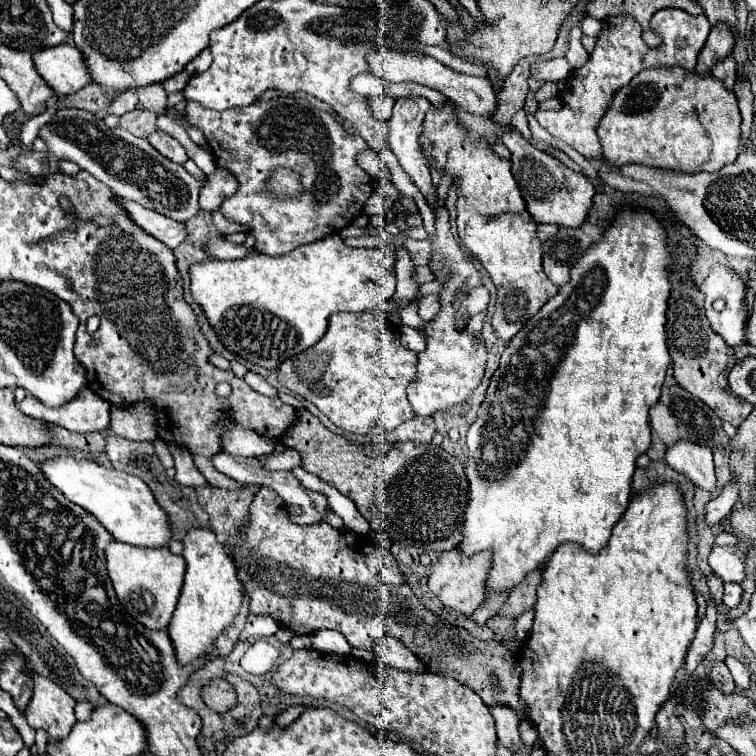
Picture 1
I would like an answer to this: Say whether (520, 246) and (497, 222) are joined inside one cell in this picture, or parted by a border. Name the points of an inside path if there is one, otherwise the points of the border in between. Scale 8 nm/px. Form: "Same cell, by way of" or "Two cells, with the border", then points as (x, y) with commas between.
Same cell, by way of (506, 235)

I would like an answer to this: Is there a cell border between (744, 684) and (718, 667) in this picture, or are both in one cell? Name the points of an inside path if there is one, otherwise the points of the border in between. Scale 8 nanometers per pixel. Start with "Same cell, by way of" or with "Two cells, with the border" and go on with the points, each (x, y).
Two cells, with the border (725, 661), (725, 663), (728, 665), (728, 668), (730, 669), (732, 678), (734, 679), (736, 690)

